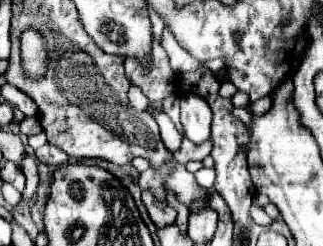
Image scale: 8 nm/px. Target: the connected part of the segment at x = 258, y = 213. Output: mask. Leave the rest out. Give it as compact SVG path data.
M253 204L251 206L251 218L257 222L257 224L261 224L261 226L271 226L271 218L267 216L267 212L261 208L261 206L257 206L257 204Z

